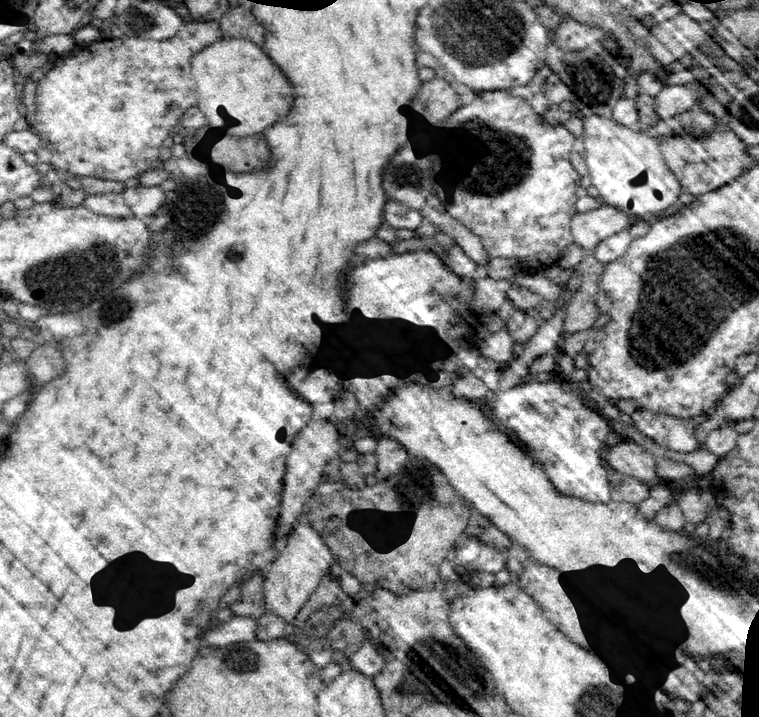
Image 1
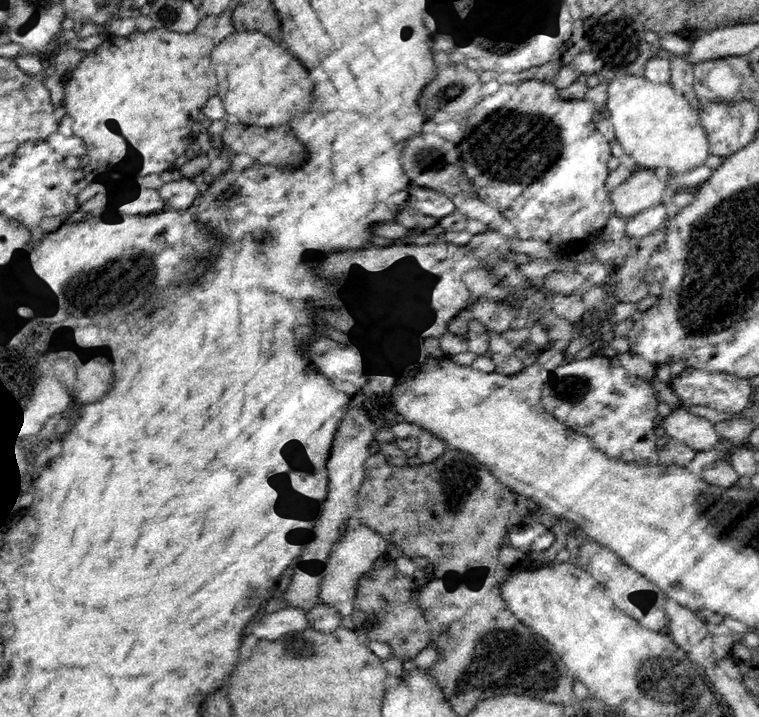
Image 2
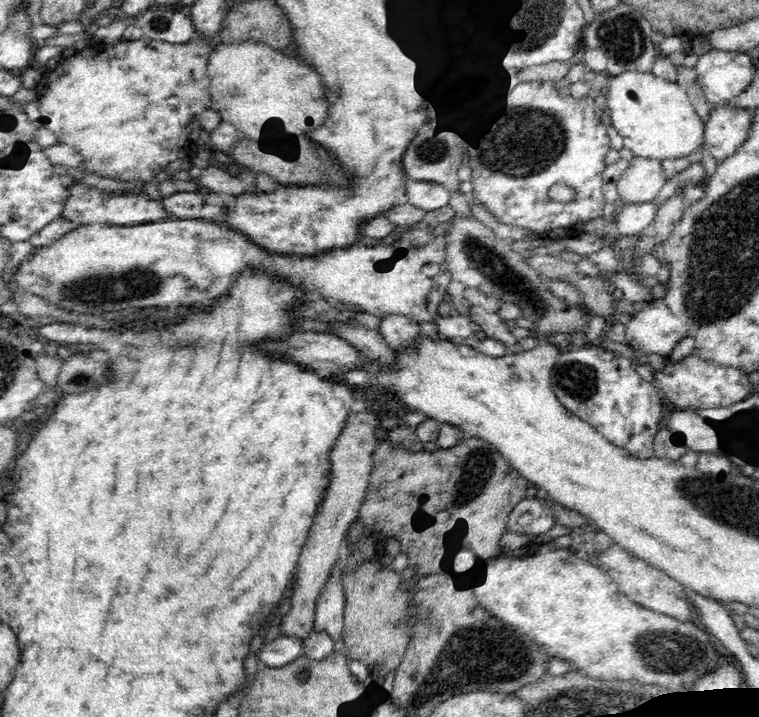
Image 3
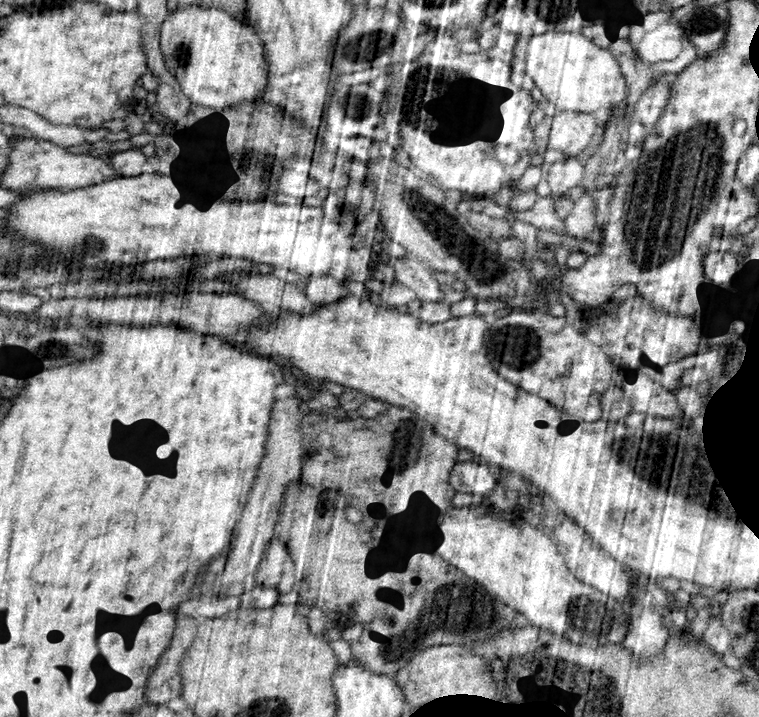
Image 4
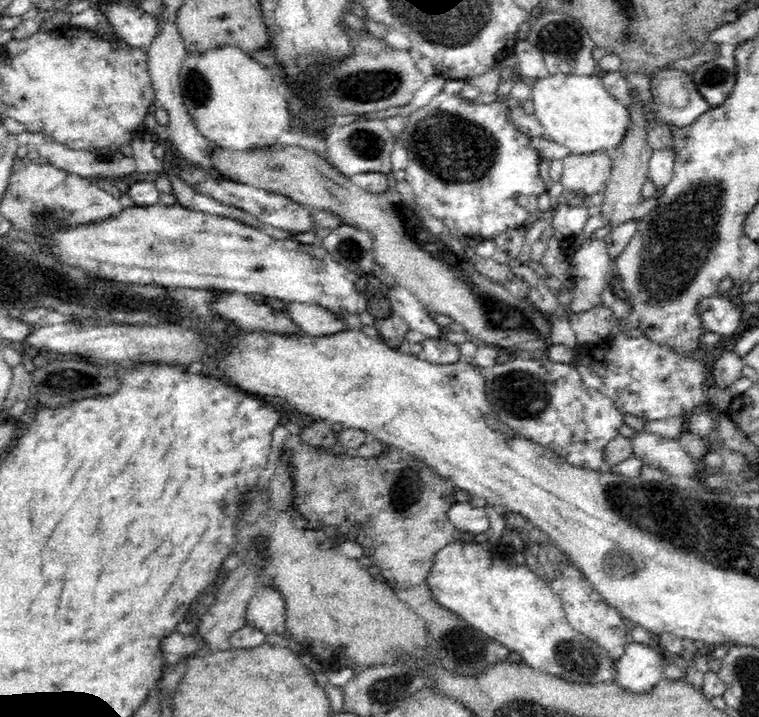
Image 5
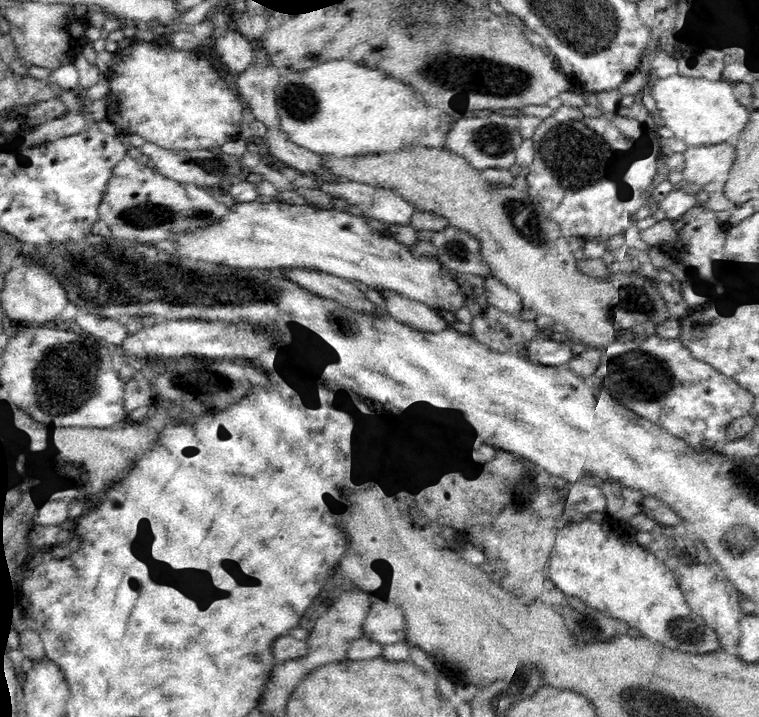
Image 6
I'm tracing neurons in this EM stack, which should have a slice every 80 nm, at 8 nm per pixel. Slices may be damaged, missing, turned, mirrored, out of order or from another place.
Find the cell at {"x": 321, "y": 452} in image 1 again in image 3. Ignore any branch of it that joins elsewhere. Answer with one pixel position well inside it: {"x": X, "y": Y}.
{"x": 352, "y": 458}

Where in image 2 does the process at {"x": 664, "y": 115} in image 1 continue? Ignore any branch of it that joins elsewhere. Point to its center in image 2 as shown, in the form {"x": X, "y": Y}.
{"x": 738, "y": 40}

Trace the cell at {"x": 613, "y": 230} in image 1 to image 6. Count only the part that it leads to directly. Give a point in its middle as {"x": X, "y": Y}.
{"x": 704, "y": 163}

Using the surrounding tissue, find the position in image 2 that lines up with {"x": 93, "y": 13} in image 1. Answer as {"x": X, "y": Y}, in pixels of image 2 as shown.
{"x": 123, "y": 9}

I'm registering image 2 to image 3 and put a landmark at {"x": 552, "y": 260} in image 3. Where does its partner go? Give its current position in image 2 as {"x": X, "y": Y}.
{"x": 561, "y": 275}

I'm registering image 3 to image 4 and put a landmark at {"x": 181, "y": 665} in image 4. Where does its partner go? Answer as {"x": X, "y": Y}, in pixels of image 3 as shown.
{"x": 240, "y": 711}

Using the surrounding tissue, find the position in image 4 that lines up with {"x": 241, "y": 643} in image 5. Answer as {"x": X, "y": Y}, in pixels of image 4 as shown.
{"x": 246, "y": 609}

